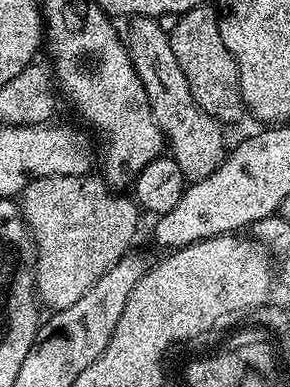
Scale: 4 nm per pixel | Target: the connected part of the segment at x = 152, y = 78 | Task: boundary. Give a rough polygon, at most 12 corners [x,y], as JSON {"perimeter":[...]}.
{"perimeter":[[130,17],[129,58],[190,182],[227,156],[156,17]]}

